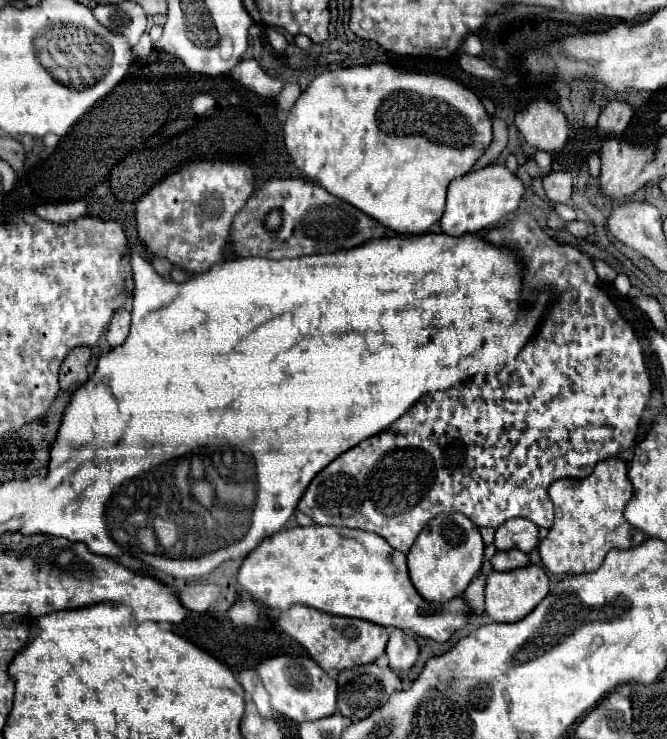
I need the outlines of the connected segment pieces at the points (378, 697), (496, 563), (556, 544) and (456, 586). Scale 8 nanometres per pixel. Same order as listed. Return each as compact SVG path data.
M365 664L351 670L341 670L337 676L339 714L351 720L367 718L375 708L383 706L393 692L401 688L401 680L391 668Z
M509 550L509 552L495 552L495 556L491 558L491 566L493 570L499 572L507 572L507 570L515 570L515 568L523 568L529 564L529 556L523 554L521 550Z
M605 458L587 478L553 482L549 496L555 504L555 524L547 538L541 540L539 556L543 566L553 574L593 572L609 550L633 548L645 540L641 532L631 532L631 524L623 518L623 508L633 496L633 486L627 478L627 466L619 458Z
M437 514L435 520L419 532L411 552L407 554L409 576L417 592L429 602L449 602L465 592L469 582L477 576L483 562L483 540L479 528L465 514Z

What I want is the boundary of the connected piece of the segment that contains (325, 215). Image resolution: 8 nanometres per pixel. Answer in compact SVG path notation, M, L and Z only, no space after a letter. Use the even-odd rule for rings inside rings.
M299 178L265 182L249 196L247 204L239 210L229 230L229 240L237 256L267 256L273 260L349 250L367 240L383 236L385 228L377 220L369 218L345 200L329 194L323 186ZM271 210L279 210L283 216L283 224L275 234L263 226L265 216Z

